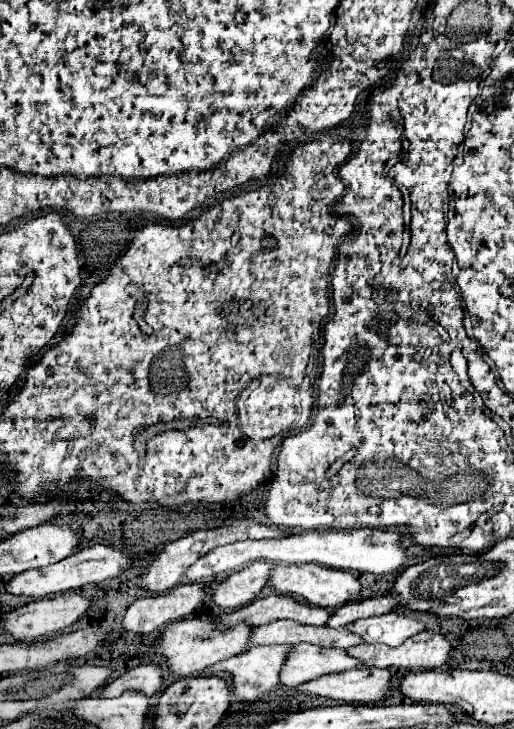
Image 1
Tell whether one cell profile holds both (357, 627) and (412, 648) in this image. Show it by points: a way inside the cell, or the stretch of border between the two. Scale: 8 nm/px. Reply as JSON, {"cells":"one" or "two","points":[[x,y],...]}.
{"cells":"two","points":[[362,642],[364,644],[383,644],[394,647],[401,645],[409,637],[427,630]]}

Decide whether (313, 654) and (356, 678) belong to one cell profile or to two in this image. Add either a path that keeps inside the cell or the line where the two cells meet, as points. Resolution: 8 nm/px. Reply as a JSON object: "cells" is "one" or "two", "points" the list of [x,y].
{"cells":"two","points":[[296,690],[301,685],[304,685],[309,681],[314,681],[316,678],[323,677],[323,675],[345,672],[351,669],[360,669],[361,667]]}

